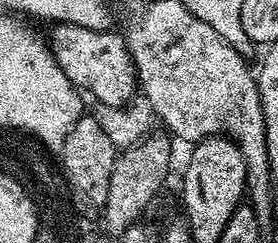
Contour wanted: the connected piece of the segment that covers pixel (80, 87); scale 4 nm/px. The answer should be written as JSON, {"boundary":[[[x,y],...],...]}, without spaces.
{"boundary":[[[55,23],[49,29],[51,30],[50,35],[48,34],[50,52],[54,54],[54,60],[64,73],[64,77],[68,77],[68,81],[72,81],[72,85],[79,92],[99,99],[102,107],[124,107],[135,98],[139,90],[138,74],[134,68],[134,58],[130,56],[130,44],[123,34],[117,35],[116,32],[110,31],[111,29],[100,31],[88,29],[75,23]]]}

